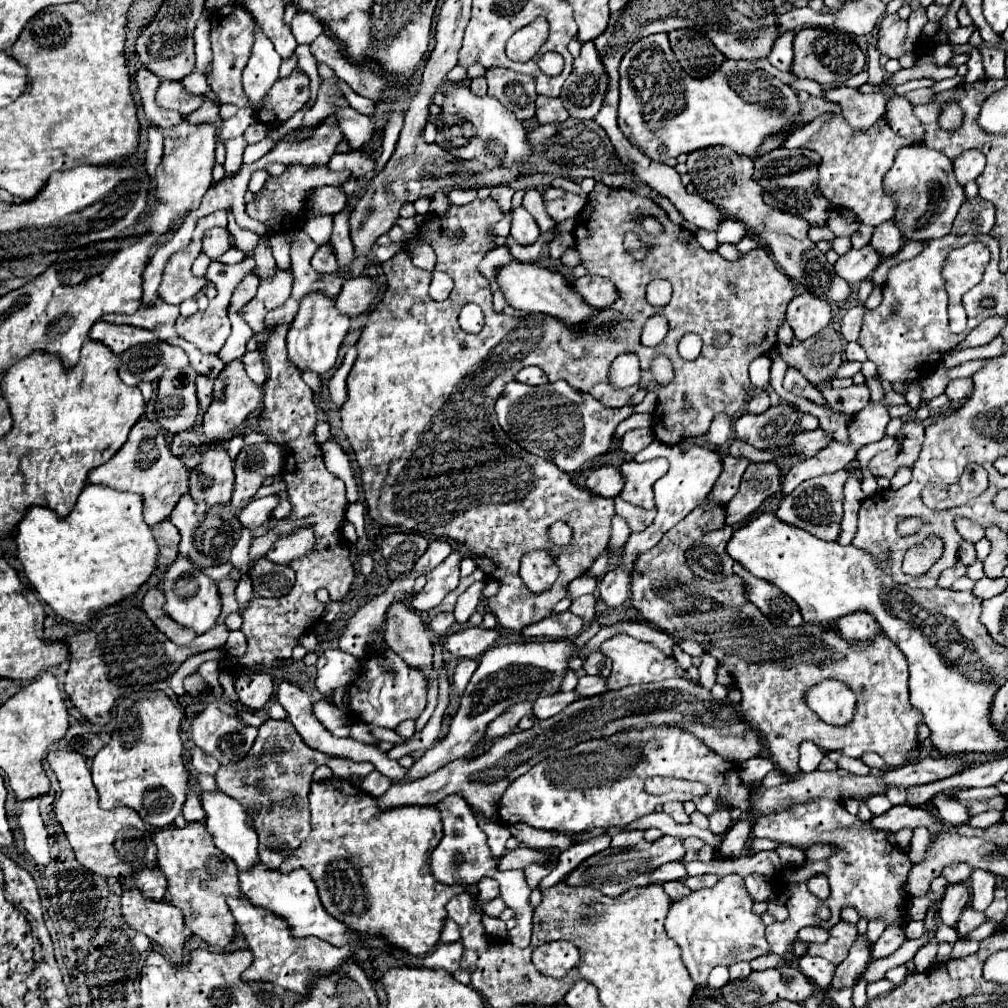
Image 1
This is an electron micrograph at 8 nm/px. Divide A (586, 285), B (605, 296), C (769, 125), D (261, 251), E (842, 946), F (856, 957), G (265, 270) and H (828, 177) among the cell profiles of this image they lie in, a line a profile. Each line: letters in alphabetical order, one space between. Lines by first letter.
A B
C
D G
E
F
H

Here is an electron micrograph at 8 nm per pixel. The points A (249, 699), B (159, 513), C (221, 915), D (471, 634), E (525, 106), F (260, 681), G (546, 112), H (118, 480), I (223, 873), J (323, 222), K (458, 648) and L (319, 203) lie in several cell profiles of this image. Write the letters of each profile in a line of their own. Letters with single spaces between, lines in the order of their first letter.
A F
B H
C I
D K
E
G
J
L

